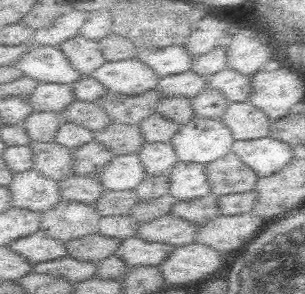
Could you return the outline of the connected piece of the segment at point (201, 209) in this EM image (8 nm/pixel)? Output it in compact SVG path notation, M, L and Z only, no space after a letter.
M210 193L205 197L192 201L174 203L168 214L186 220L195 226L200 226L218 216L216 203L217 197Z

